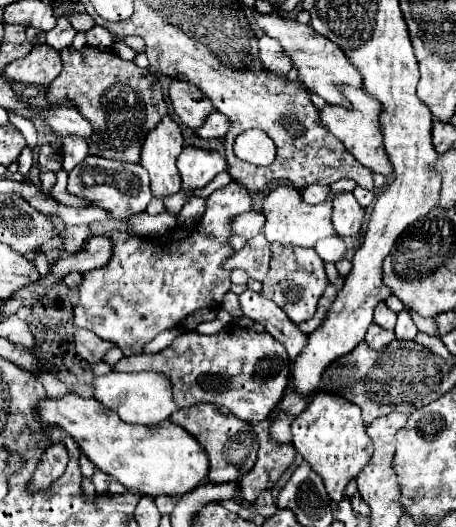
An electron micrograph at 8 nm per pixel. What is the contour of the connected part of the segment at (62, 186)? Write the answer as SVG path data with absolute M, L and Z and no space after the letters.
M61 169L56 174L56 184L54 189L52 190L52 197L56 199L59 203L66 205L66 206L73 206L73 207L87 207L91 206L87 202L71 195L67 192L67 177L68 174L64 169Z

